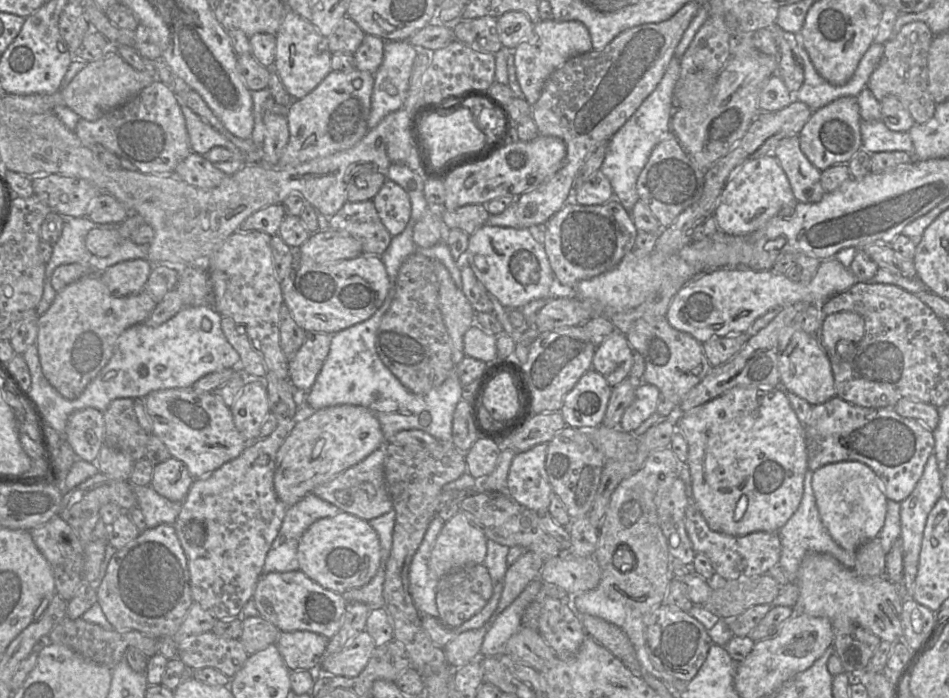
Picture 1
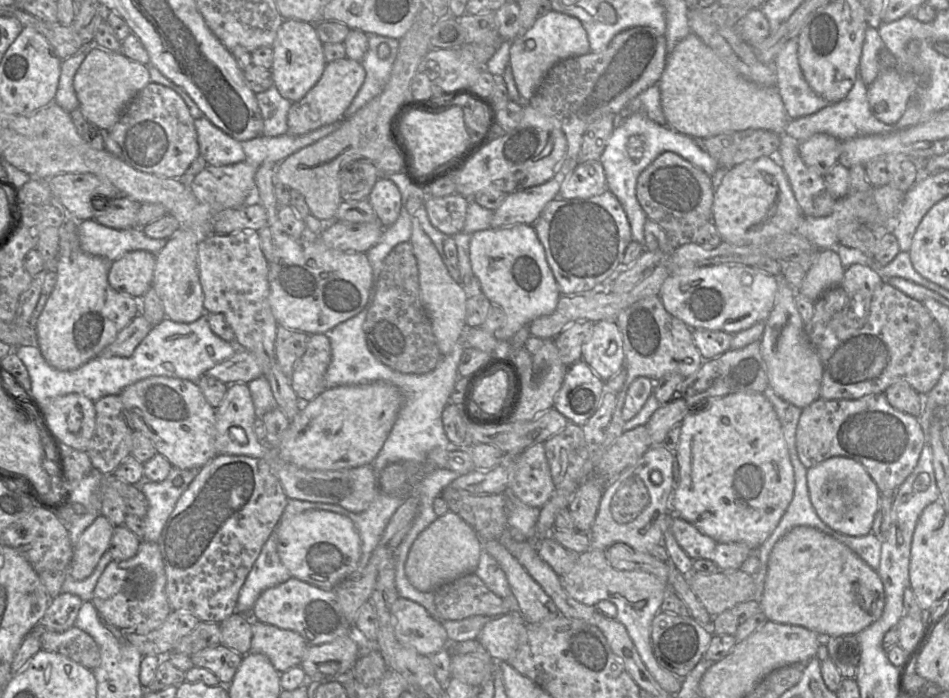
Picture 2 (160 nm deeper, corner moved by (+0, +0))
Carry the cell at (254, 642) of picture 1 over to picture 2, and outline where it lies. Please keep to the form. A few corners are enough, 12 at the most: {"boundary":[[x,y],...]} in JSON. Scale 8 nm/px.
{"boundary":[[234,612],[219,623],[222,645],[251,652],[252,621]]}

